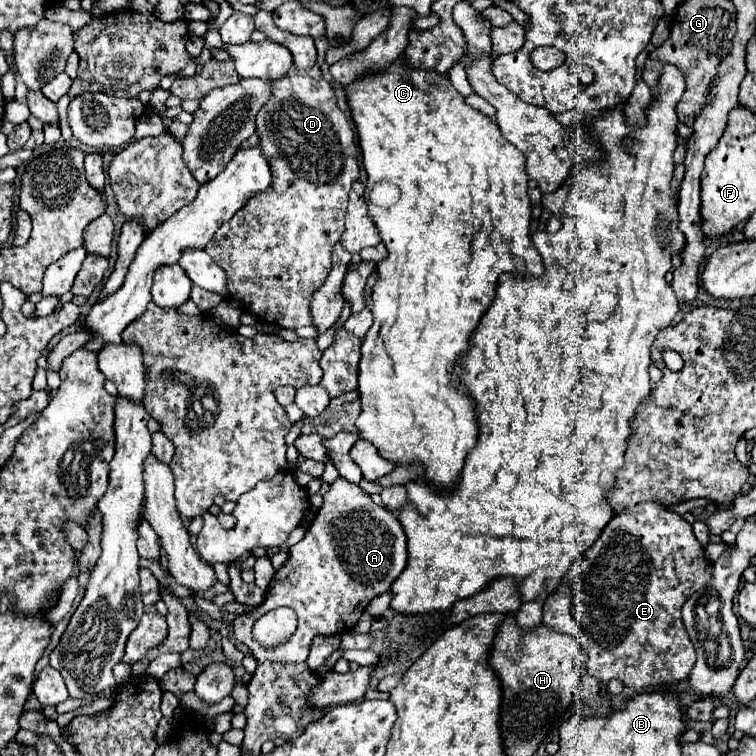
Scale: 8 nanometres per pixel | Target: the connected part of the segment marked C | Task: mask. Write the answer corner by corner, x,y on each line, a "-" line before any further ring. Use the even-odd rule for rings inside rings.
400,54
388,68
380,72
368,72
360,76
356,82
348,84
344,88
352,120
358,130
358,142
362,150
362,164
368,174
366,182
366,202
368,202
368,214
378,226
380,238
388,250
388,256
376,266
376,284
372,288
372,302
370,310
374,316
374,324
368,330
364,344
362,344
362,360
360,360
360,374
358,374
358,392
362,400
362,414
356,420
358,436
362,440
372,442
382,458
388,458
396,466
412,466
412,464
422,464
424,466
424,480
434,486
438,492
446,494
454,488
454,484
460,480
464,460
468,452
476,446
478,438
478,422
476,422
476,408
474,400
470,394
464,390
458,378
454,378
454,362
458,360
460,354
464,354
470,346
470,336
474,328
478,326
482,314
488,310
494,298
494,286
498,282
498,276
504,272
514,272
518,276
542,276
544,266
540,264
540,254
534,248
530,240
530,216
532,216
532,202
528,198
528,174
526,174
526,158
522,152
512,146
500,132
498,124
484,116
480,110
468,106
464,102
464,96
452,86
448,76
438,74
436,70
422,70
422,68
412,68
408,66
404,54
-
378,184
390,184
398,188
396,198
392,196
390,202
382,202
374,198
376,186

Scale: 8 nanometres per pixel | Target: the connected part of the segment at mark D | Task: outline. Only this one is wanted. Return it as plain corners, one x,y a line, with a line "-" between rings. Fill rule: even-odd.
288,74
274,82
268,104
256,114
256,134
270,162
272,184
264,194
252,196
248,206
240,208
240,212
224,222
204,250
228,274
228,296
232,300
242,302
246,312
266,324
294,330
312,324
312,294
324,284
330,272
332,246
344,232
348,192
360,174
358,146
354,142
354,130
336,106
330,84
324,78
310,78
308,74

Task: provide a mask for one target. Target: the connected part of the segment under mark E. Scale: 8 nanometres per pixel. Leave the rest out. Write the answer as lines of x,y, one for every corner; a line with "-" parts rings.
642,502
638,506
634,506
634,512
622,512
622,514
616,514
608,524
606,528
602,530
600,538
592,544
592,548
586,550
586,558
580,556
572,566
570,570
564,574
562,582
560,582
560,588
546,598
544,602
544,624
550,626
552,630
556,632
564,632
564,634
570,634
572,638
578,640
578,644
582,646
582,650
586,652
588,656
588,674
594,676
596,680
600,682
608,682
612,678
618,678
624,686
628,688
634,688
634,690
640,690
640,688
650,688
650,686
658,686
658,684
668,684
668,682
678,682
678,680
684,680
688,678
694,662
696,662
696,652
694,652
694,646
688,638
688,634
684,627
681,618
682,604
700,588
704,588
708,582
710,582
710,576
712,576
712,562
704,556
704,548
700,546
700,542
696,540
694,532
692,532
692,524
688,524
682,516
678,516
676,512
664,508
662,504
658,502

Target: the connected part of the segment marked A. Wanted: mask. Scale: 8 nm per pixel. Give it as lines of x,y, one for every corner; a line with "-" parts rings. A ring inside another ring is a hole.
338,478
324,494
324,504
306,530
306,536
290,548
288,562
274,574
266,600
254,612
234,618
234,636
248,646
258,662
304,662
314,636
350,632
370,600
388,592
404,568
406,534
398,518
376,506
360,486
-
280,606
288,606
298,614
298,630
286,642
264,648
250,638
252,626
260,616

